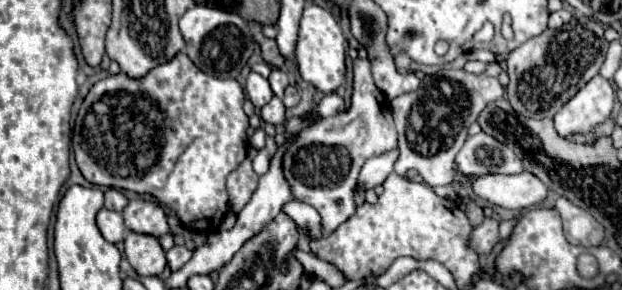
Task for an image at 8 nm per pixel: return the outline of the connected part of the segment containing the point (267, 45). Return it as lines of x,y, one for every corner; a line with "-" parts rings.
251,23
251,31
253,31
255,41
261,45
261,55
263,55
263,59
265,59
269,65
273,65
273,67
281,67
281,65
285,63
285,59
283,59
283,55
279,53
275,39
267,39
267,37
261,33
261,25
259,25
259,23

